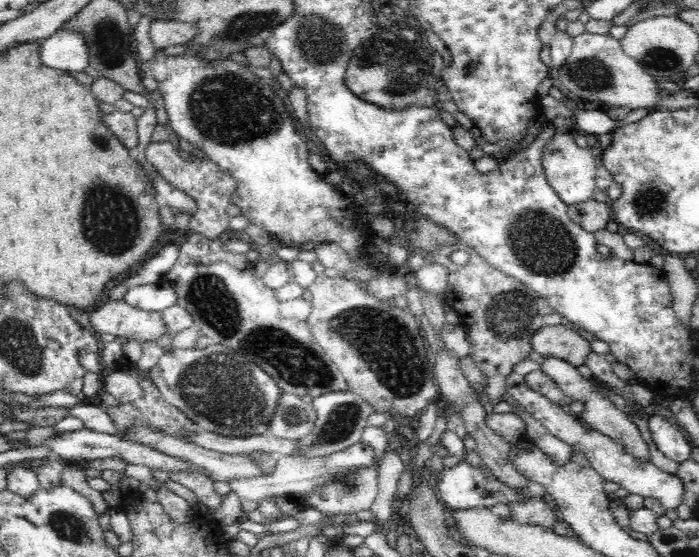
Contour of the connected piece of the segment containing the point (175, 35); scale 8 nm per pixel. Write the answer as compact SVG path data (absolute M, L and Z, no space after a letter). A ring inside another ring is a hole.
M153 20L149 27L150 39L157 48L190 43L200 32L196 26L176 20Z

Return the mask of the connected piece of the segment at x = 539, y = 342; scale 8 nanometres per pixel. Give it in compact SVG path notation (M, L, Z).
M542 326L538 333L530 338L532 350L543 357L561 358L570 365L578 367L585 364L592 352L590 342L583 338L571 326Z

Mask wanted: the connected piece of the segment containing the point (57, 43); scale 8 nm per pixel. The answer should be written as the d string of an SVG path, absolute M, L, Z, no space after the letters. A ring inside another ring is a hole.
M60 28L40 45L42 65L56 71L83 72L90 66L88 45L84 35Z

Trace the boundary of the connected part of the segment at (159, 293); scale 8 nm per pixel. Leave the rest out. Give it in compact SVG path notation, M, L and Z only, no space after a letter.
M154 283L136 286L125 291L123 299L130 305L146 312L162 312L166 307L176 305L176 293L169 283Z

